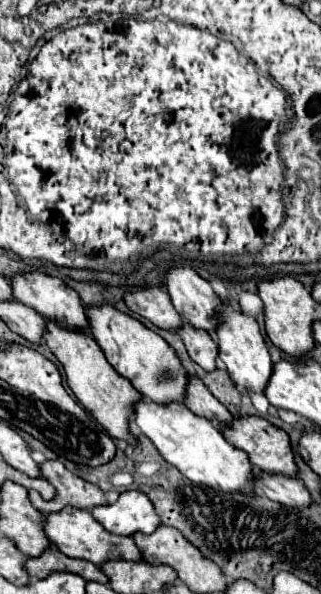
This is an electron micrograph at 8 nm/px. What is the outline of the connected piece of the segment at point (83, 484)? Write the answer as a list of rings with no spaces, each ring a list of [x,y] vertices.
[[[48,460],[40,468],[42,468],[42,476],[56,488],[56,498],[50,500],[50,502],[42,500],[42,496],[38,492],[34,492],[34,490],[28,492],[34,508],[38,508],[42,514],[60,512],[66,506],[92,510],[96,506],[108,504],[106,494],[98,486],[94,486],[94,484],[78,478],[76,474],[72,474],[70,470],[66,470],[62,462]]]

